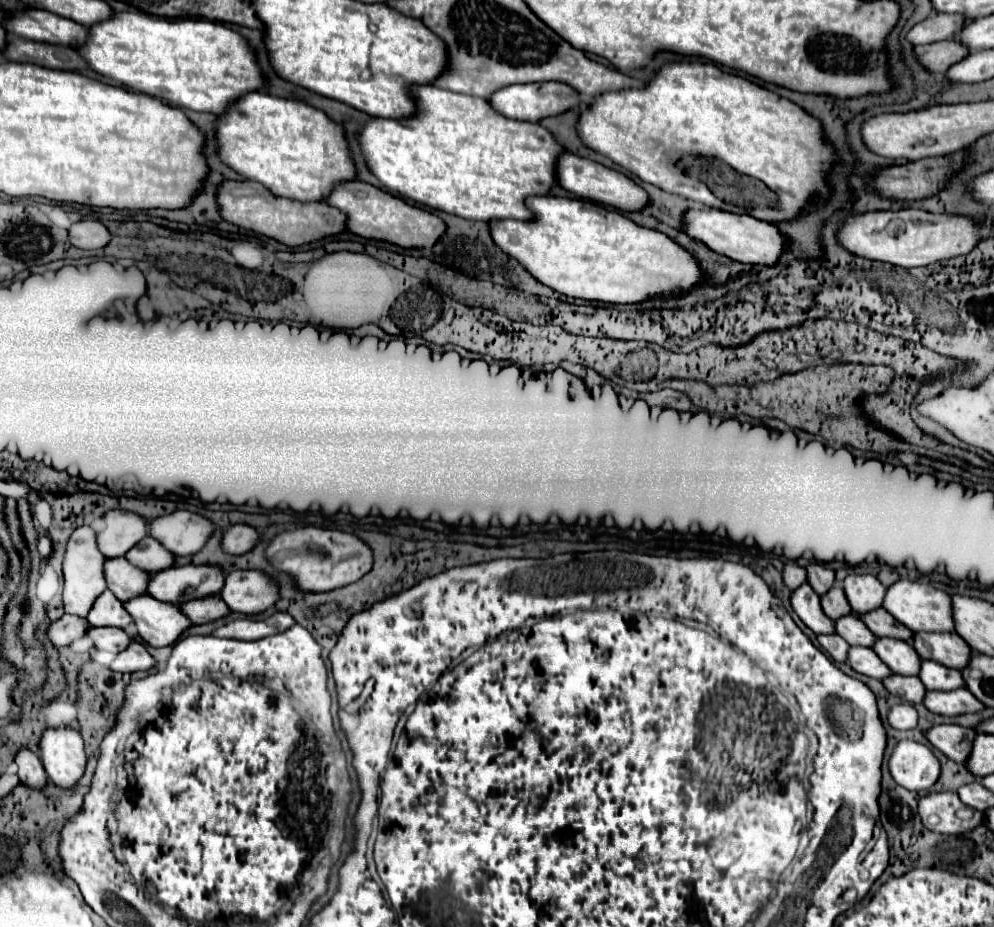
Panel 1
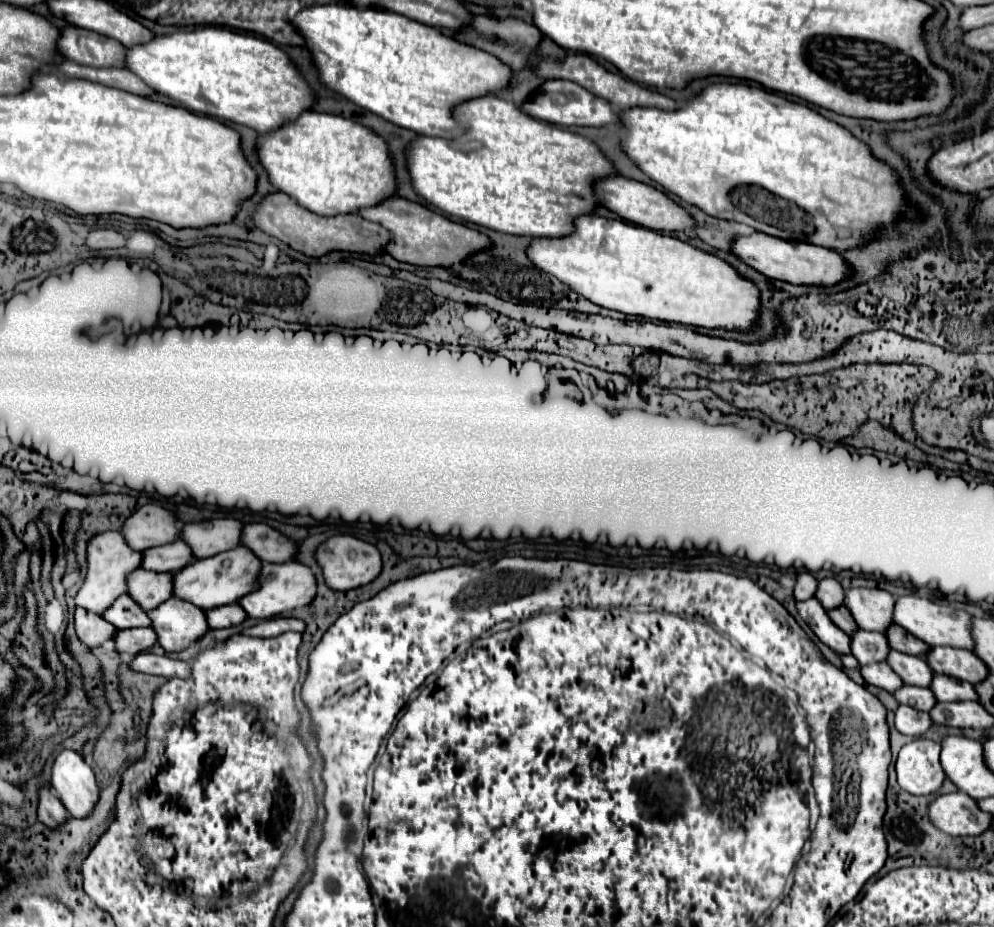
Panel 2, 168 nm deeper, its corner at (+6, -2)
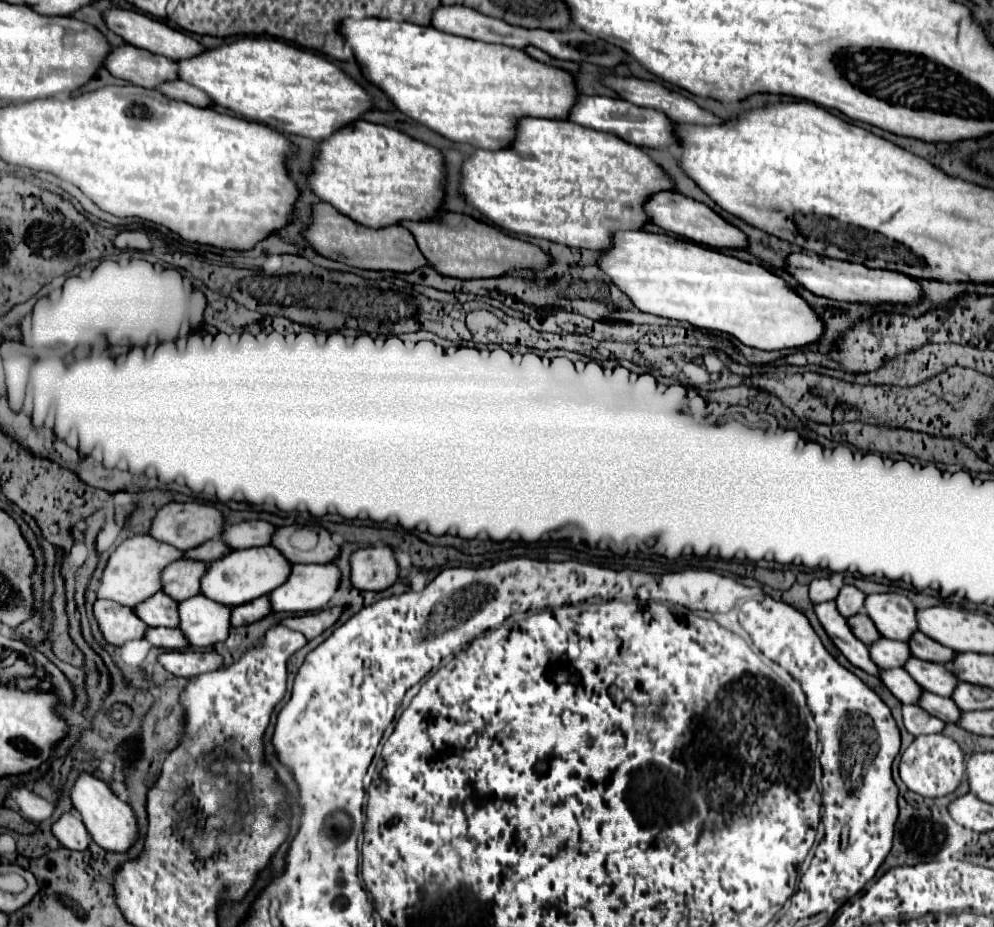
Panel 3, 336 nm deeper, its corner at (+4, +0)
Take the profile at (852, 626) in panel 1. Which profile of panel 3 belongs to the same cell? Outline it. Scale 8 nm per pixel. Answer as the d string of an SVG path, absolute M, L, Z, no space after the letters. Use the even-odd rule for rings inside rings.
M879 638L869 646L869 656L875 664L879 664L879 668L895 668L895 666L903 666L905 660L911 656L907 642L899 642L899 640L889 640L889 638Z

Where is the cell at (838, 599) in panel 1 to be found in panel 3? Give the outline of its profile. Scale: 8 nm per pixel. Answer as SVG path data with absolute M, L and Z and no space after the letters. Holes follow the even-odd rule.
M853 614L851 618L847 618L847 624L849 624L849 628L851 628L851 632L863 642L863 644L873 644L877 638L881 638L879 636L879 632L877 632L877 628L875 628L875 624L871 624L871 620L869 620L869 616L867 614Z

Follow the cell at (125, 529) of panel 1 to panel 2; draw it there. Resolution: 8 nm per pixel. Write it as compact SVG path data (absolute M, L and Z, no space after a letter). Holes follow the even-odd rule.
M147 504L139 508L123 526L123 534L133 550L149 550L153 546L163 546L181 538L181 528L177 526L177 514L157 506Z

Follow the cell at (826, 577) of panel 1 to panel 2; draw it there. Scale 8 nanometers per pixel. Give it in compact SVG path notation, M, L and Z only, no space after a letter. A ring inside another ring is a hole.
M825 578L825 580L819 582L819 590L817 590L815 598L821 600L825 610L833 610L837 606L843 606L845 590L843 590L843 586L835 578Z

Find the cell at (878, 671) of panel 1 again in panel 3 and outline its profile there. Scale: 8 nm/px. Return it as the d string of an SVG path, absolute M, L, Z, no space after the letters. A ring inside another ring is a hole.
M889 668L889 670L881 670L879 674L881 682L891 690L891 694L903 702L903 704L915 704L917 696L919 696L919 684L903 670L903 668Z

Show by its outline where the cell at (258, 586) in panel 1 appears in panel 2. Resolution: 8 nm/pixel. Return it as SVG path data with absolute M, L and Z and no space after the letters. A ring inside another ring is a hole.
M285 562L285 564L265 564L261 570L261 588L257 592L251 592L239 600L239 604L245 608L249 618L271 618L301 606L307 606L317 596L317 578L311 572L309 566L299 562Z

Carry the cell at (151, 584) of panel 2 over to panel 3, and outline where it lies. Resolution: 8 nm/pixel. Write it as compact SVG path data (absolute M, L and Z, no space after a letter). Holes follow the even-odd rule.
M193 560L171 562L161 572L161 592L177 602L183 602L199 594L199 576L203 576L207 564Z

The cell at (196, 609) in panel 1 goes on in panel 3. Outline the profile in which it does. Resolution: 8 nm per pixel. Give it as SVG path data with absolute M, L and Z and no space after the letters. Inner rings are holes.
M255 598L247 604L241 604L241 606L235 606L231 610L231 626L249 626L257 620L261 620L263 616L267 616L271 612L271 608L267 608L267 598Z

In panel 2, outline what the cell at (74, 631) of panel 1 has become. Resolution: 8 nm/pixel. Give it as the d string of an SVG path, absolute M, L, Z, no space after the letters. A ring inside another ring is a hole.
M75 610L75 630L81 642L85 642L89 648L101 646L103 642L111 640L113 634L117 634L117 628L111 622L105 622L99 614L89 614L89 610Z

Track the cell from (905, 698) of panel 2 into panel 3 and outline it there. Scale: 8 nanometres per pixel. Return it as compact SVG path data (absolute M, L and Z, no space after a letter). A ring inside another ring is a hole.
M923 690L917 700L917 706L925 708L925 712L929 712L931 716L937 716L943 722L957 722L959 720L959 708L951 698L941 698L933 692Z

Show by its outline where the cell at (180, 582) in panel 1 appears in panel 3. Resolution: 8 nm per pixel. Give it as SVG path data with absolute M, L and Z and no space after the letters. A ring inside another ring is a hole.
M271 546L231 550L207 566L201 578L201 594L223 606L239 606L243 602L251 602L253 598L265 596L271 588L283 584L283 580L287 580L287 568L291 568L291 564L279 554L277 548Z

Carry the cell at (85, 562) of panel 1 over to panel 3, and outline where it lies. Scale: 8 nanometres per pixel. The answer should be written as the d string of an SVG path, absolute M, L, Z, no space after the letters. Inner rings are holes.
M131 536L125 538L119 548L109 556L107 566L103 570L99 588L97 588L97 598L99 600L113 600L121 606L133 608L135 604L147 600L159 590L159 572L169 564L175 562L183 556L181 550L169 548L169 544L151 540L151 536Z

